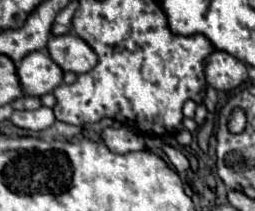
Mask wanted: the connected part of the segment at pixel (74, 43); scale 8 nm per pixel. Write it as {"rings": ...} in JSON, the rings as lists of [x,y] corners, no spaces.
{"rings":[[[75,34],[51,36],[47,50],[63,70],[71,70],[75,74],[89,72],[97,64],[97,54]]]}

